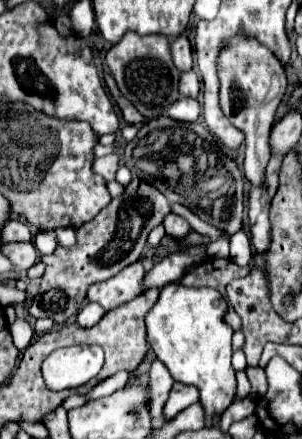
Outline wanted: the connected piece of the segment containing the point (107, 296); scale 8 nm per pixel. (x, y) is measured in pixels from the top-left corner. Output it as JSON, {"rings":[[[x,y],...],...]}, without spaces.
{"rings":[[[140,261],[130,264],[123,268],[117,276],[101,284],[91,284],[87,292],[87,300],[99,302],[105,310],[113,310],[115,306],[129,302],[141,294],[143,274],[145,270]]]}

